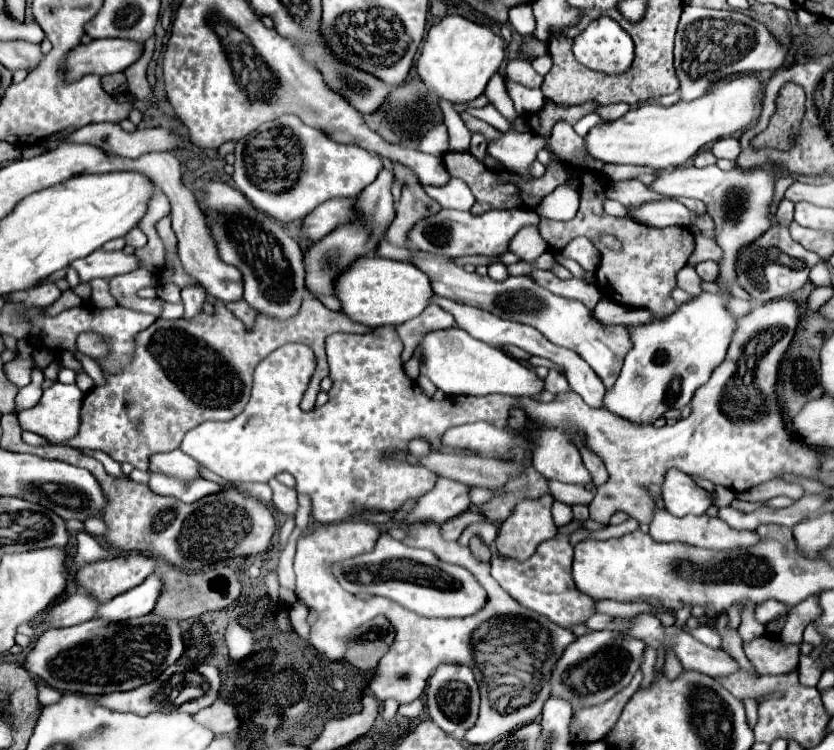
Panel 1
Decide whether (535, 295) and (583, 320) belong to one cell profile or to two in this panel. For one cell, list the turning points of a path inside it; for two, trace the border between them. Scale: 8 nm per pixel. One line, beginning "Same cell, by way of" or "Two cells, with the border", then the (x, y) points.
Same cell, by way of (555, 319)

